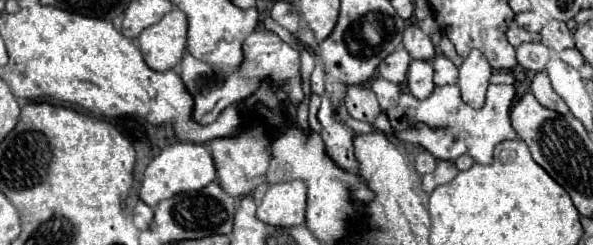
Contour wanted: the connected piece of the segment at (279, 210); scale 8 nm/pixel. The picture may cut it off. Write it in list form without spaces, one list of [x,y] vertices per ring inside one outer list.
[[[293,180],[269,186],[263,196],[257,218],[271,226],[299,226],[305,222],[305,182]]]

